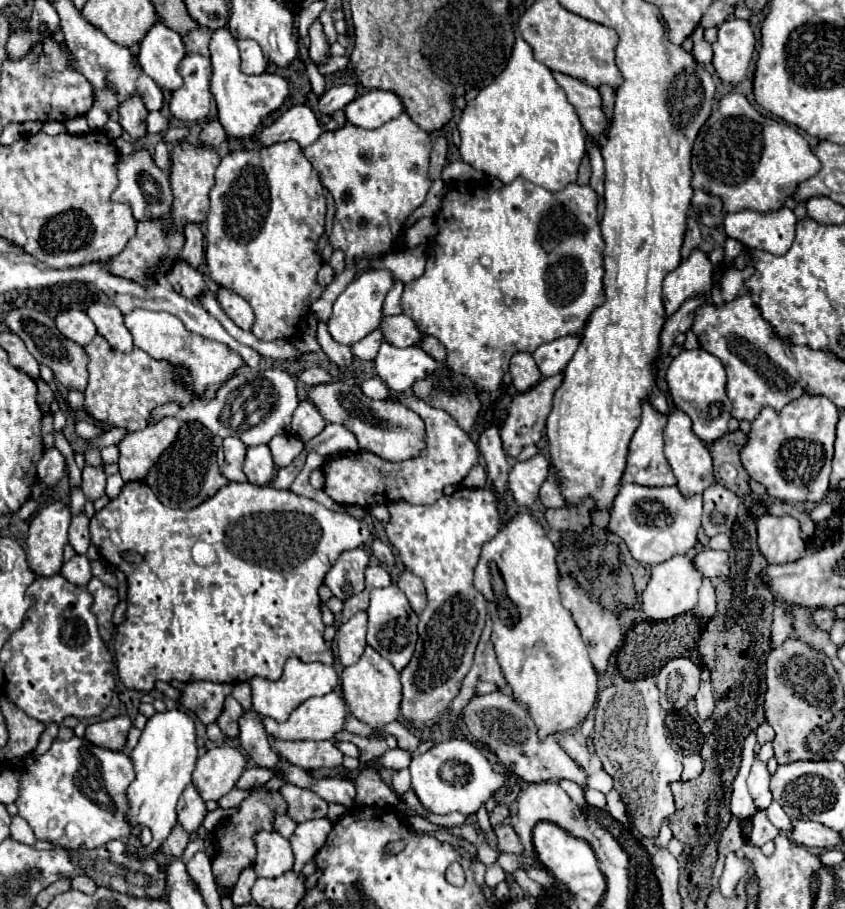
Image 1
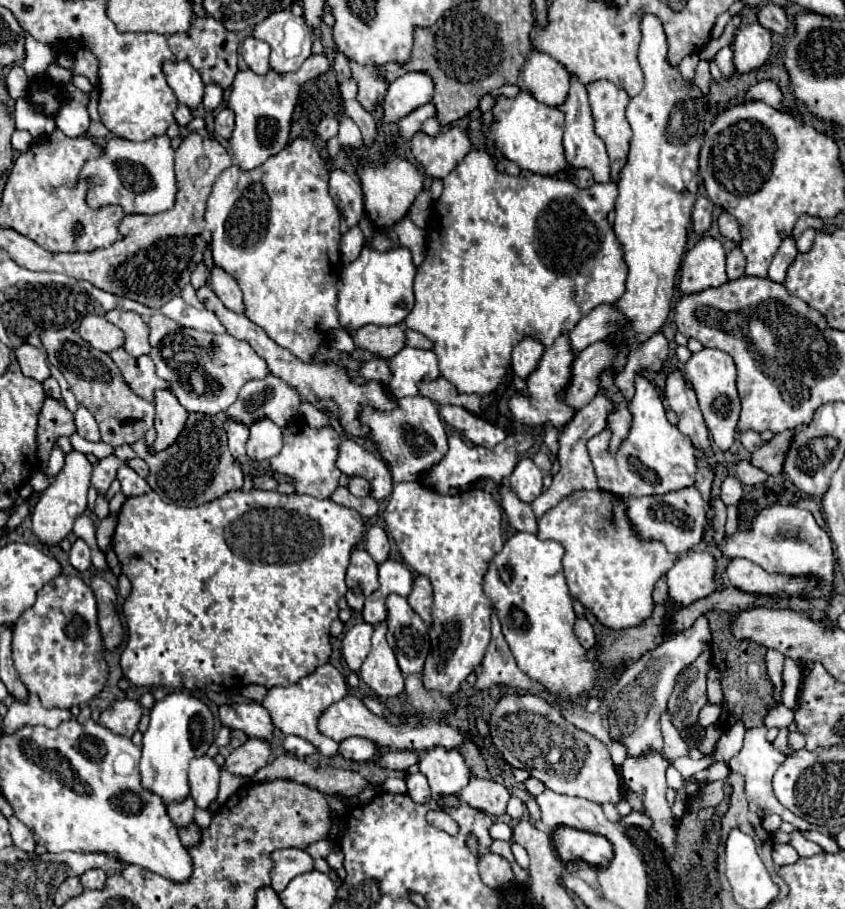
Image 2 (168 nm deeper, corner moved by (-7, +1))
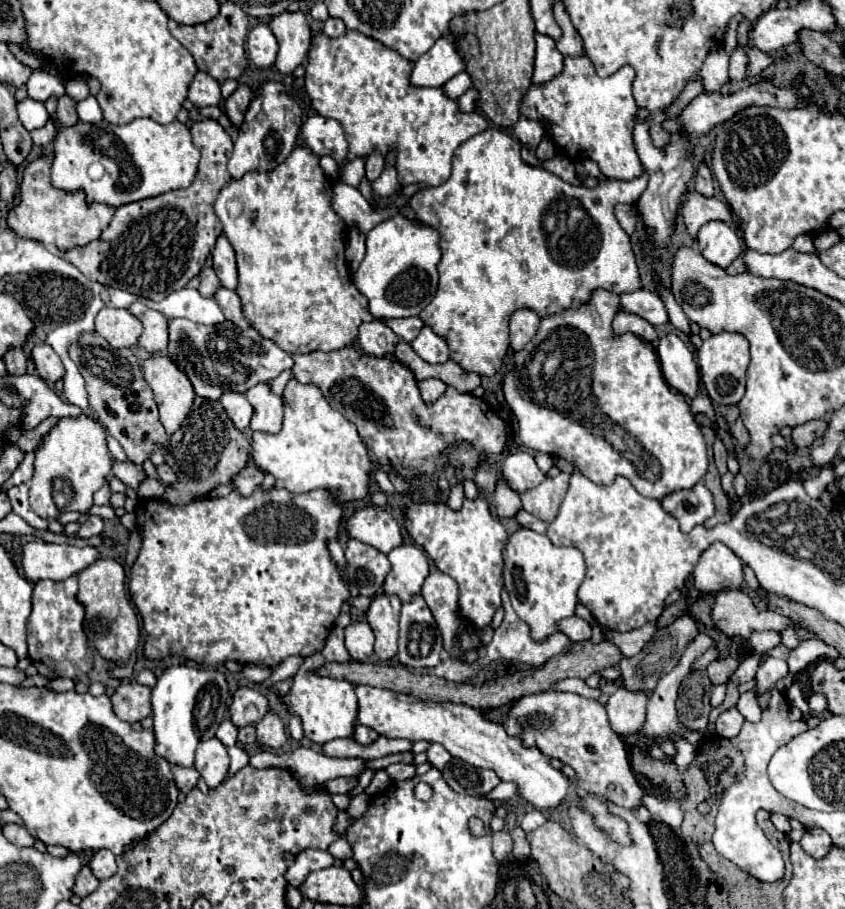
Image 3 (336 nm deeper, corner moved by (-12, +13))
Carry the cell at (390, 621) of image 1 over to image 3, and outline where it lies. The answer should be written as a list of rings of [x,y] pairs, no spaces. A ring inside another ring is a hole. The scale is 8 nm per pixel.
[[[416,595],[402,605],[398,647],[398,659],[408,669],[434,667],[440,663],[440,629],[422,595]]]

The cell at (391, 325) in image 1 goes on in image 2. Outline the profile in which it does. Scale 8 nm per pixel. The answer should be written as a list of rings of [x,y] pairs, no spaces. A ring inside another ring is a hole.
[[[365,325],[355,333],[353,341],[363,351],[369,351],[383,359],[391,359],[395,353],[399,353],[405,347],[405,333],[399,325],[393,327]]]

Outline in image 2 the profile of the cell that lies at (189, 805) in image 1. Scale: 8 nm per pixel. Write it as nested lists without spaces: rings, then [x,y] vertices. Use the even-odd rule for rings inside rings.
[[[203,755],[195,757],[189,763],[189,787],[191,795],[197,803],[197,807],[207,809],[209,803],[217,797],[219,791],[219,765],[213,761],[213,757]]]

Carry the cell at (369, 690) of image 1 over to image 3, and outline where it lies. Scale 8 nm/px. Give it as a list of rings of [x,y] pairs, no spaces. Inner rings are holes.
[[[376,595],[368,607],[366,619],[376,635],[374,653],[380,661],[390,661],[396,655],[400,599],[396,595]]]

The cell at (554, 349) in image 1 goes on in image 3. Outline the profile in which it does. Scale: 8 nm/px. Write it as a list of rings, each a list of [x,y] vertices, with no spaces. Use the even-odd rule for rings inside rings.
[[[638,289],[636,293],[622,293],[620,295],[620,311],[638,315],[652,325],[662,325],[668,321],[668,313],[664,309],[662,299],[646,289]]]

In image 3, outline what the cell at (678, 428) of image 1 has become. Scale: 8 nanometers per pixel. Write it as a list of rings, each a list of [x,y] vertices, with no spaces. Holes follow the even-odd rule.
[[[668,333],[660,339],[656,353],[662,365],[662,375],[668,381],[668,385],[684,397],[694,399],[700,387],[700,373],[694,351],[674,333]]]

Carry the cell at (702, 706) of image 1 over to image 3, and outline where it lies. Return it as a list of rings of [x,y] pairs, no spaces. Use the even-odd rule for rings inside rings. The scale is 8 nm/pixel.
[[[726,657],[726,659],[716,659],[708,665],[708,677],[714,685],[722,685],[722,683],[728,683],[732,673],[736,671],[738,667],[738,661],[732,659],[732,657]]]

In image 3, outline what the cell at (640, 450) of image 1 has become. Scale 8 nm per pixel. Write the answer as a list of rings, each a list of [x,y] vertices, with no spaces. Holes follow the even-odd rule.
[[[596,289],[592,293],[590,303],[586,303],[586,305],[582,305],[578,309],[562,311],[562,315],[558,313],[558,315],[544,317],[536,337],[520,353],[516,353],[512,357],[512,363],[508,365],[508,375],[504,377],[502,389],[504,389],[504,397],[506,397],[512,413],[518,419],[518,425],[520,425],[518,435],[520,435],[520,439],[522,439],[522,443],[526,447],[530,447],[534,451],[554,455],[554,457],[564,457],[570,463],[576,463],[578,469],[598,485],[610,485],[616,475],[624,475],[640,495],[650,497],[650,499],[662,499],[664,495],[668,495],[672,491],[694,487],[704,477],[704,473],[708,469],[706,443],[704,443],[704,437],[702,437],[702,431],[700,431],[698,423],[694,421],[694,415],[690,413],[690,407],[688,407],[686,399],[664,381],[662,369],[660,369],[660,363],[658,363],[658,355],[648,345],[644,345],[644,341],[638,339],[636,335],[630,335],[630,333],[612,335],[610,325],[612,325],[612,319],[614,319],[616,313],[618,313],[618,295],[610,293],[606,289]]]

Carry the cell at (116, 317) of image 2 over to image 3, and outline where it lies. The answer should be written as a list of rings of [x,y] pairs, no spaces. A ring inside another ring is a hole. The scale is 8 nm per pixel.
[[[136,301],[128,307],[128,311],[140,319],[144,331],[138,339],[138,345],[142,349],[146,349],[148,353],[156,353],[156,351],[164,351],[166,343],[168,343],[168,319],[160,313],[154,311],[150,307],[146,307],[144,303]]]

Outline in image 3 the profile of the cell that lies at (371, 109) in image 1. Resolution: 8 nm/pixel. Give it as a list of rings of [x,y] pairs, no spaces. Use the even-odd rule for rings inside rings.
[[[440,37],[432,49],[412,65],[412,87],[442,87],[456,73],[464,71],[464,61],[454,49],[452,37]]]

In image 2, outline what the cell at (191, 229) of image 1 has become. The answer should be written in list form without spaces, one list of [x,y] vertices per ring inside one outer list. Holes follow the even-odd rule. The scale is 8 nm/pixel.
[[[203,263],[195,267],[195,271],[193,271],[193,275],[191,275],[191,285],[193,285],[195,289],[201,289],[201,287],[207,285],[207,271],[205,271],[205,265],[203,265]]]

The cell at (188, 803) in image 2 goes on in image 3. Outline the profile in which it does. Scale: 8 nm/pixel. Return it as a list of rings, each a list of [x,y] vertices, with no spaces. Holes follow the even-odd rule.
[[[172,767],[172,773],[174,773],[174,781],[176,781],[176,787],[184,793],[184,795],[188,795],[196,785],[198,785],[198,779],[200,779],[200,775],[198,775],[198,771],[192,767],[192,769],[184,769],[184,767]]]

